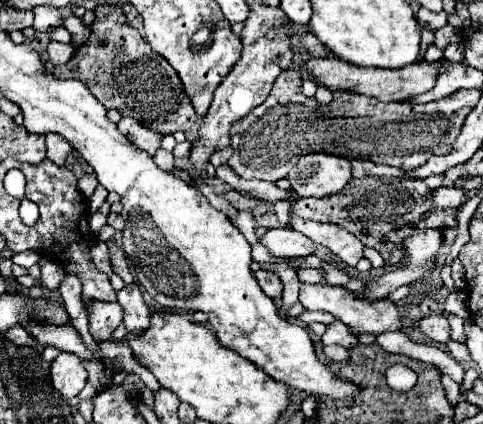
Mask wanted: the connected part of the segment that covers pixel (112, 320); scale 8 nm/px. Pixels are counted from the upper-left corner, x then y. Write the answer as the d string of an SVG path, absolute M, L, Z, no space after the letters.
M97 299L87 301L85 305L89 315L89 333L95 341L111 341L113 331L123 319L123 309L119 309L119 303L103 303Z

